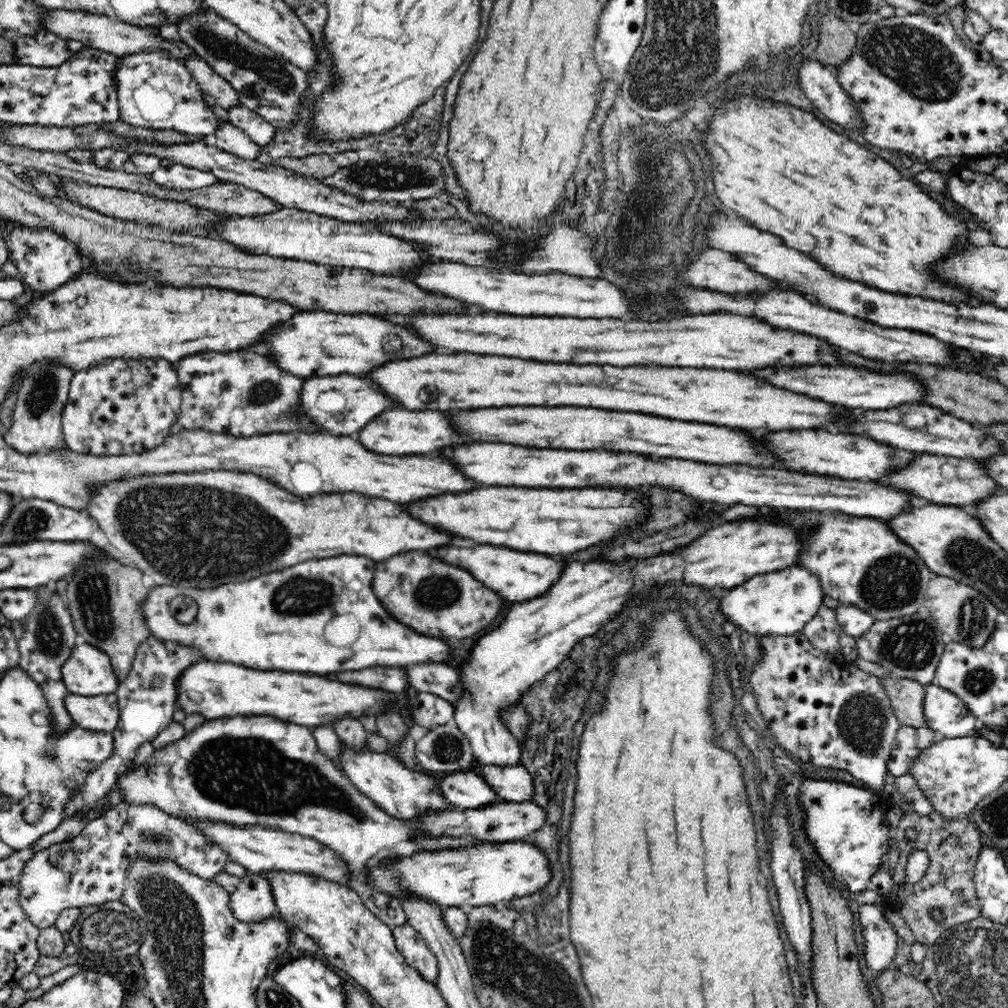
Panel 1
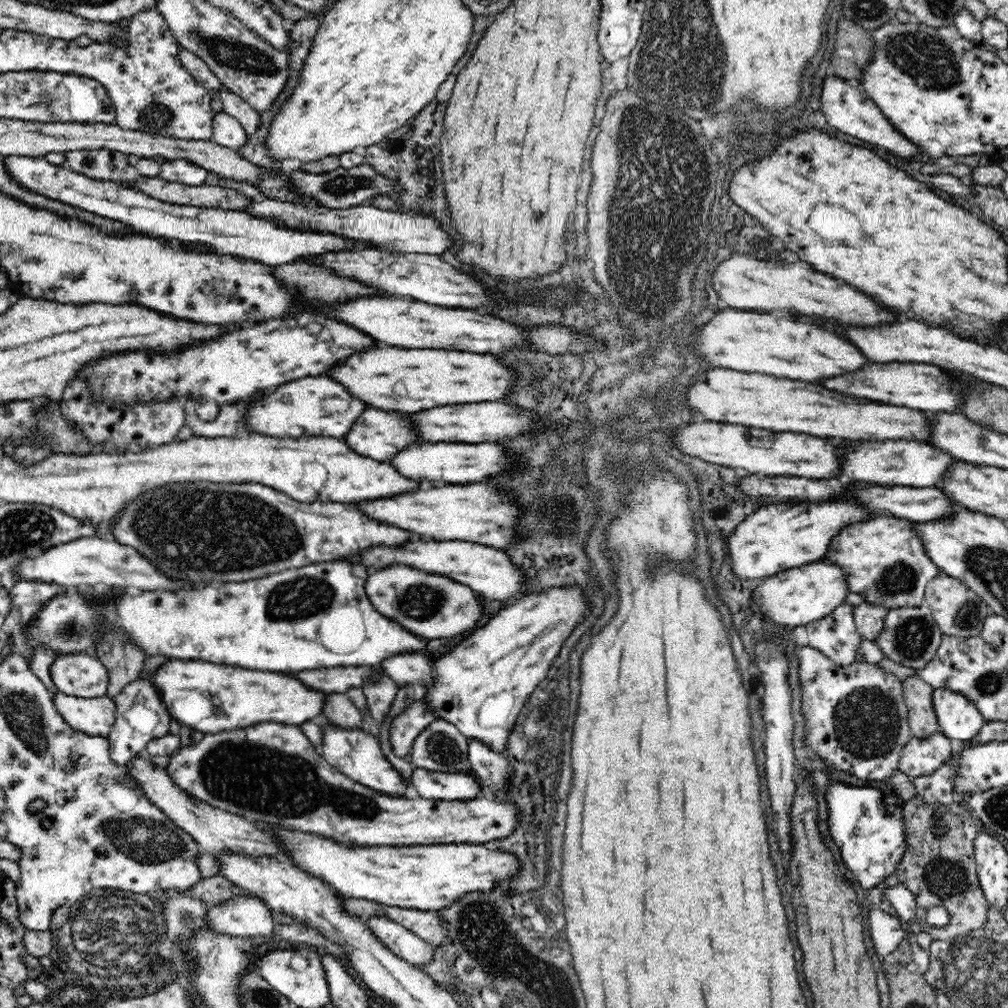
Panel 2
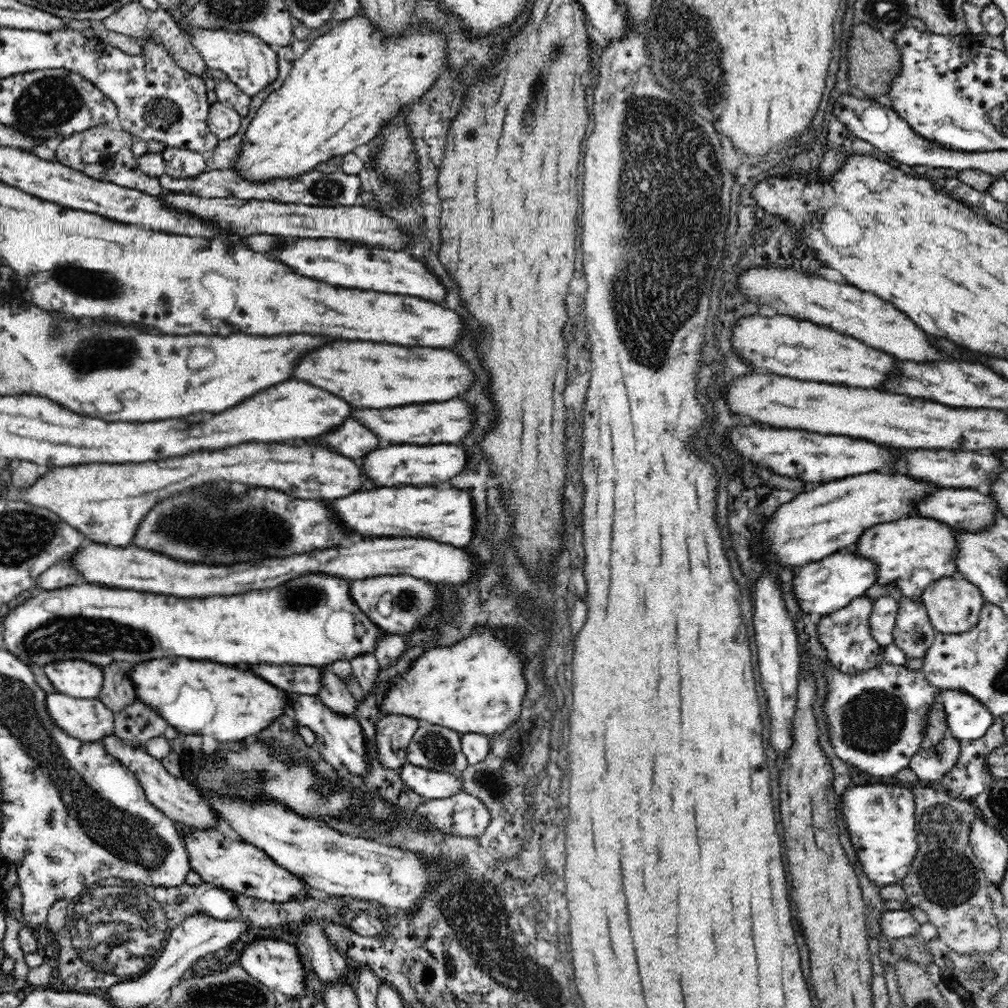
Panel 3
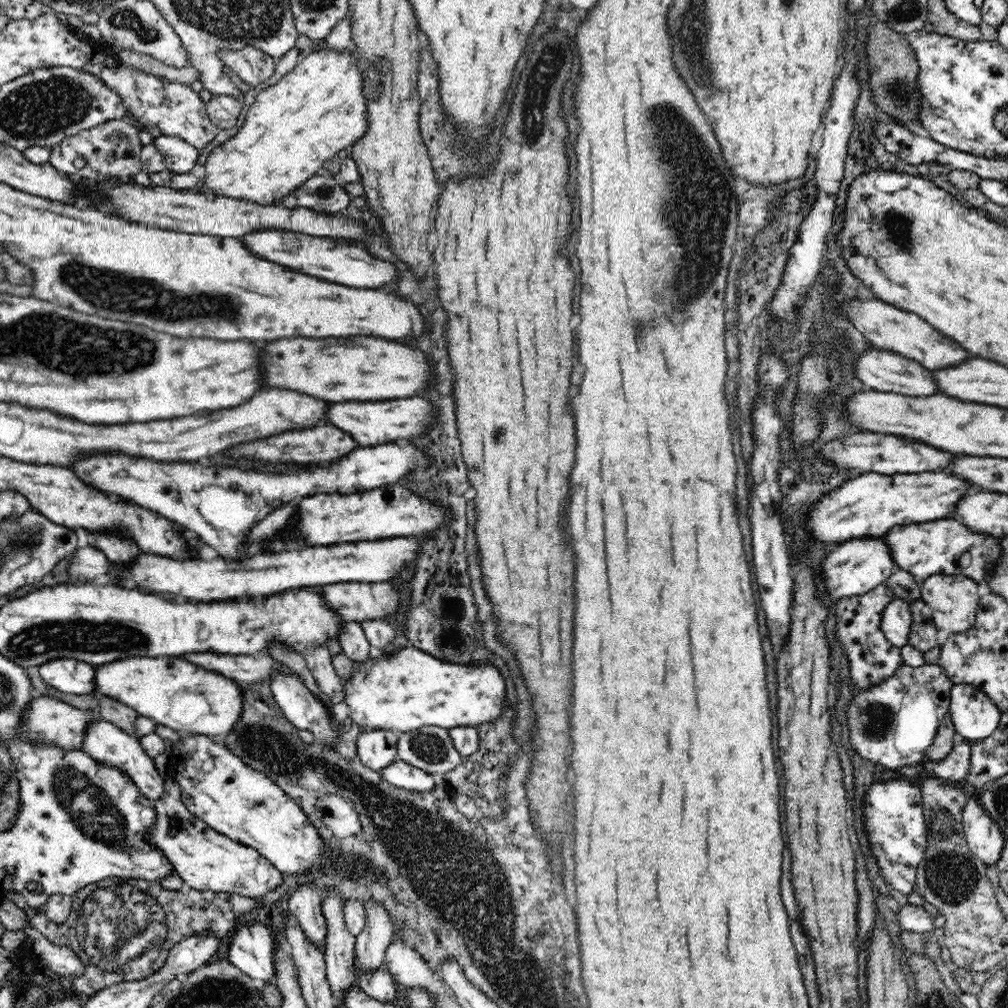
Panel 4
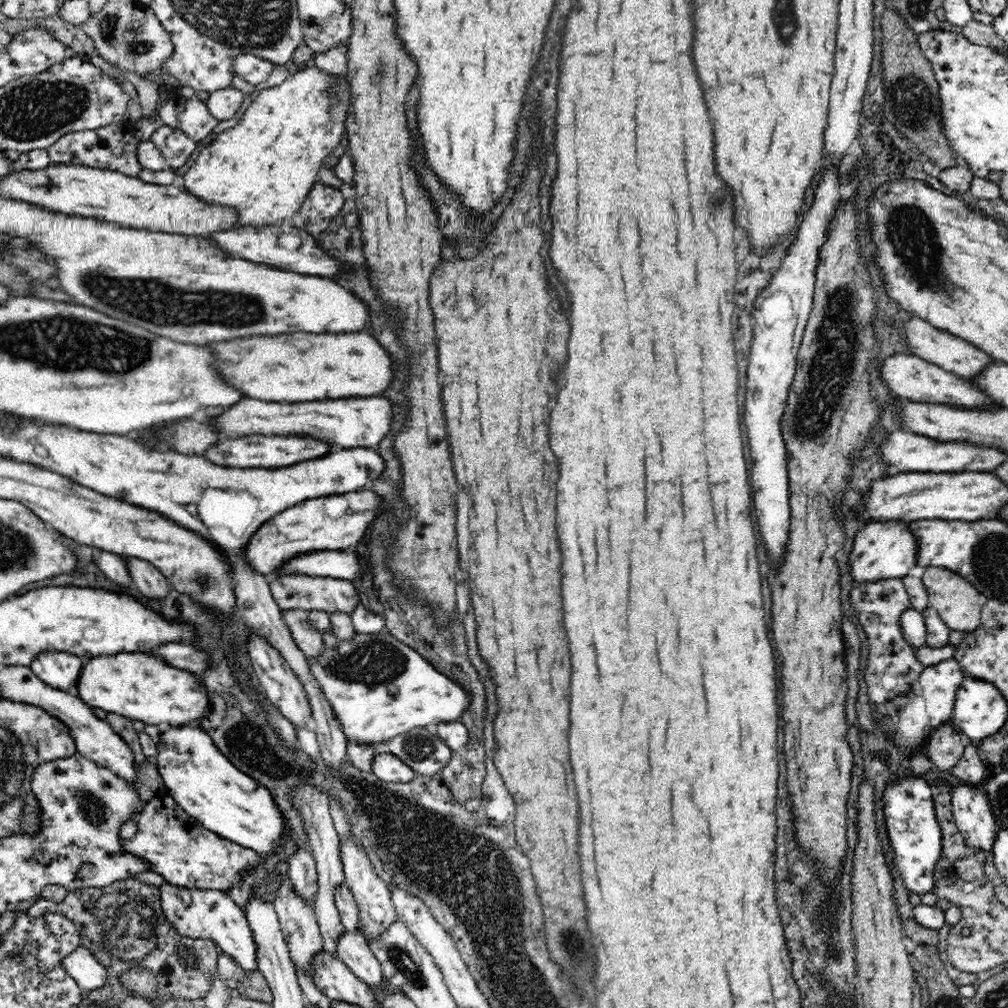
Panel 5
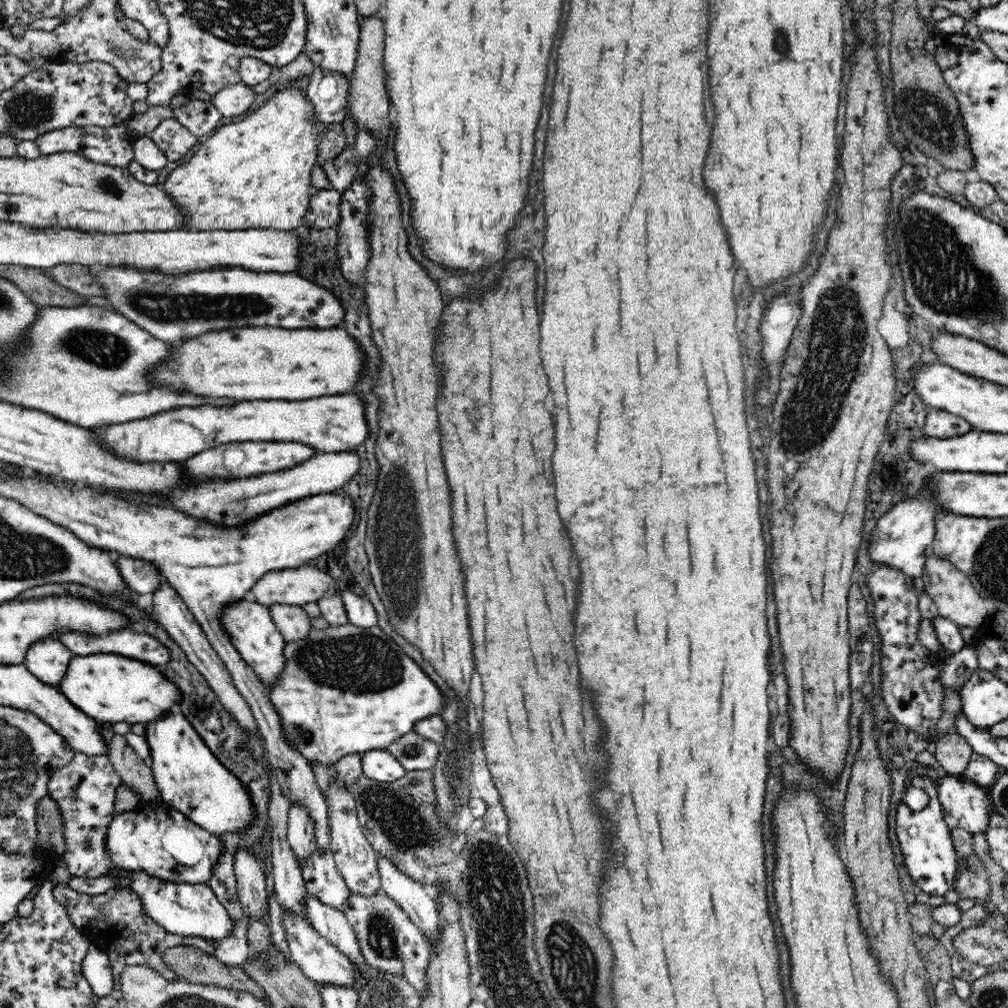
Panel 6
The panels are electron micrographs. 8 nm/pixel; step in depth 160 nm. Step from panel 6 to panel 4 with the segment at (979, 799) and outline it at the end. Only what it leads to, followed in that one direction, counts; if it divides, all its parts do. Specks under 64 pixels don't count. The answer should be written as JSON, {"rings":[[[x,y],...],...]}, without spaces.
{"rings":[[[970,796],[962,812],[965,839],[974,857],[980,857],[986,866],[995,865],[1000,858],[1006,835],[984,811],[978,798]]]}

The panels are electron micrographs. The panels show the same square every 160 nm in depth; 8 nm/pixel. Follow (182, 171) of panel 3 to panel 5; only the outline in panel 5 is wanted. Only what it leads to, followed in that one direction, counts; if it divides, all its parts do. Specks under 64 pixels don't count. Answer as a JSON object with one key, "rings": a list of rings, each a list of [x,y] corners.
{"rings":[[[161,126],[151,134],[150,140],[160,149],[166,159],[169,168],[178,169],[186,164],[186,160],[196,150],[197,142],[186,133],[168,127]]]}

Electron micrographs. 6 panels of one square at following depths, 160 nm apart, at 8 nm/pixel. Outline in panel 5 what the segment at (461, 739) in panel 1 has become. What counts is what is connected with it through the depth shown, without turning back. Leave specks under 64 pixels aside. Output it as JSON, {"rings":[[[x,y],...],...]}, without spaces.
{"rings":[[[414,728],[381,743],[382,753],[394,754],[417,774],[434,776],[448,766],[452,750],[433,728]]]}

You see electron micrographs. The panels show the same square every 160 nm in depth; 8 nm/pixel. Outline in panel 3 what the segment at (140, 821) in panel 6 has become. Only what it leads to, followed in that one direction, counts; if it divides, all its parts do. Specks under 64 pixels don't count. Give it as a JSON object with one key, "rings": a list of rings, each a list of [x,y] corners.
{"rings":[[[178,823],[175,826],[189,852],[190,871],[198,873],[201,882],[210,882],[214,887],[270,903],[286,904],[309,898],[311,888],[308,888],[302,879],[276,864],[270,856],[253,844],[231,840],[218,830],[199,831]]]}

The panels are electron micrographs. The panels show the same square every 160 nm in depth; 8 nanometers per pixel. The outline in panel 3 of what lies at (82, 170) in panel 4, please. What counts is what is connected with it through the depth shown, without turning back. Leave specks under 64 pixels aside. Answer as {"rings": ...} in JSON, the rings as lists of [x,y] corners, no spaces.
{"rings":[[[98,125],[61,139],[53,147],[56,153],[56,161],[87,174],[94,180],[113,182],[124,188],[159,197],[165,192],[164,188],[156,177],[151,177],[142,171],[138,157],[132,153],[132,140],[133,135],[124,129],[110,130]]]}

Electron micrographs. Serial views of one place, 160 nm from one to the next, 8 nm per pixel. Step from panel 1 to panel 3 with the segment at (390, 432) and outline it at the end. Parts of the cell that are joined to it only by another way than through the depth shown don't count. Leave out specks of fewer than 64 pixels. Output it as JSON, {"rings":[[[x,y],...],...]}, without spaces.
{"rings":[[[346,420],[342,426],[330,432],[330,436],[320,436],[316,440],[320,444],[330,444],[334,452],[342,452],[342,456],[350,456],[352,459],[360,459],[380,446],[376,434],[372,434],[356,420]]]}

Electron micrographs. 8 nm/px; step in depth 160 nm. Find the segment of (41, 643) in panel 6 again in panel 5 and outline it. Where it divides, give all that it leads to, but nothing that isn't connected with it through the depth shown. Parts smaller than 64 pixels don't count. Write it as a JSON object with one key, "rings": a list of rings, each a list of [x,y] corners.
{"rings":[[[46,651],[38,655],[29,667],[40,680],[51,687],[58,690],[70,690],[78,682],[82,660],[68,652]]]}

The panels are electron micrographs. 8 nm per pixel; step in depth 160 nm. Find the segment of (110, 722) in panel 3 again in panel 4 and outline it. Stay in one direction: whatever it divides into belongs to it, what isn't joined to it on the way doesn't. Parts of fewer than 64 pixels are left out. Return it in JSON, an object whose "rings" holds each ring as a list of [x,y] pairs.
{"rings":[[[36,695],[25,708],[25,714],[21,716],[20,731],[21,736],[29,737],[29,740],[46,741],[64,750],[77,750],[81,749],[84,743],[85,732],[98,720],[100,716],[97,712],[78,709],[48,695],[42,697]]]}

